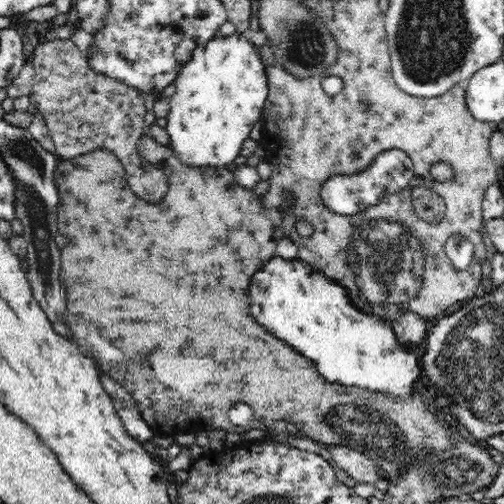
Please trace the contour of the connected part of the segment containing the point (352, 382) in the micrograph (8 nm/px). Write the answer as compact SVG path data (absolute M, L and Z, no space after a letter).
M277 254L252 277L248 292L250 310L254 318L262 326L266 326L276 338L288 342L302 356L310 358L324 381L344 386L358 386L394 398L412 398L410 392L414 384L420 380L418 356L402 348L404 344L398 343L398 336L392 332L392 325L388 328L386 322L380 320L380 316L368 316L368 313L360 312L360 308L356 310L348 300L348 292L320 272L316 272L313 267L299 261L298 258L286 260Z

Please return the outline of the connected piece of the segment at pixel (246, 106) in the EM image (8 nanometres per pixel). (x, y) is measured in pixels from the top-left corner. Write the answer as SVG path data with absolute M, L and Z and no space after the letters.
M217 34L208 42L193 50L192 58L178 73L175 80L176 92L167 98L170 110L166 118L168 146L186 166L206 168L226 168L240 156L244 140L256 122L262 120L265 102L269 93L267 74L260 55L242 36Z

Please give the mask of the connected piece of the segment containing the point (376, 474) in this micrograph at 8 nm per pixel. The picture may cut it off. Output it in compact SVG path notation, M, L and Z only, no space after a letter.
M330 445L328 446L332 460L342 468L350 478L358 483L374 483L381 476L381 471L370 457L357 450Z

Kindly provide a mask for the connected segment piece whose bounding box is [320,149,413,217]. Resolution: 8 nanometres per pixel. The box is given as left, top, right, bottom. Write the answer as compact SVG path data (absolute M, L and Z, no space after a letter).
M392 149L382 151L374 162L363 171L354 174L336 174L322 183L320 197L322 203L334 213L347 217L365 211L376 204L383 196L400 192L412 180L412 159L402 150Z

